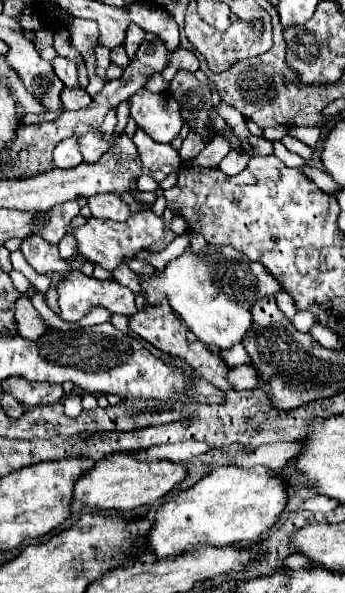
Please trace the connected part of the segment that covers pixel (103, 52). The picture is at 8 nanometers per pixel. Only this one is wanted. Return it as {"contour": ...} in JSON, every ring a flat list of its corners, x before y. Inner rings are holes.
{"contour":[[96,46,96,72,98,76,106,76,106,68,110,66,110,50,106,46]]}

